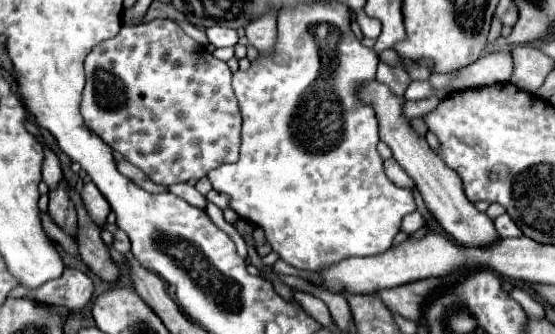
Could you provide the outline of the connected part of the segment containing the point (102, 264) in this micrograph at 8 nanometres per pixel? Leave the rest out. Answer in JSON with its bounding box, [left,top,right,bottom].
[70,189,120,283]

